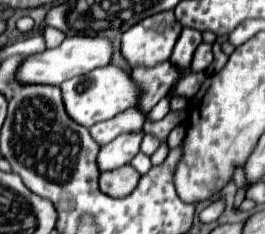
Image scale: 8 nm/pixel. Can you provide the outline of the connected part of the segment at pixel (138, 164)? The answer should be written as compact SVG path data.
M139 153L133 161L131 161L131 165L135 167L135 171L139 173L139 175L145 175L153 165L151 165L151 159L147 157L147 155L143 155L143 153Z

